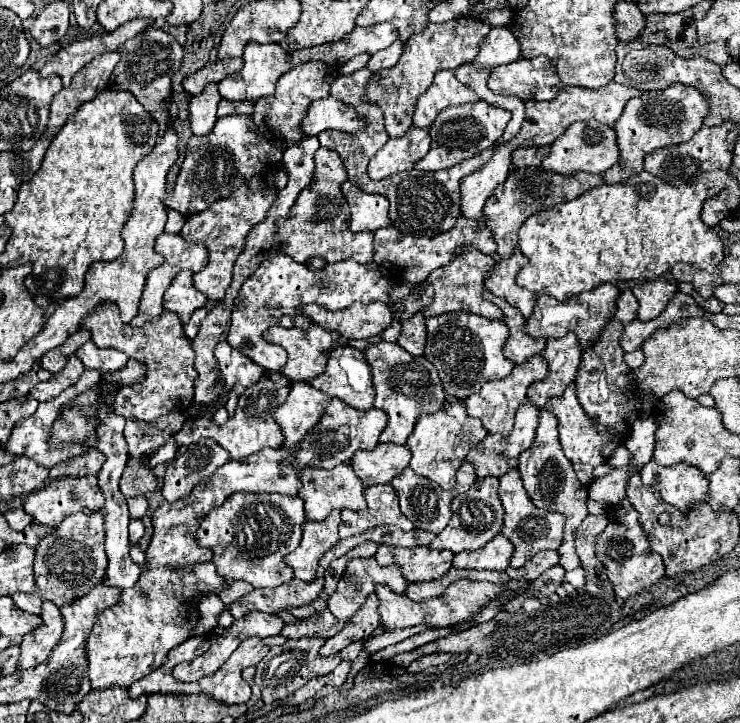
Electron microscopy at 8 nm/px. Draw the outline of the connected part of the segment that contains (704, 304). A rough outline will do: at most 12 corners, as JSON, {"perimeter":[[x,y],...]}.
{"perimeter":[[696,292],[692,298],[700,308],[712,312],[722,312],[724,304],[718,298],[702,298]]}

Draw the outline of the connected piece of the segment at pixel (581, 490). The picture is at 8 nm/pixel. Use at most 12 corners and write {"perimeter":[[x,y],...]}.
{"perimeter":[[540,410],[518,470],[538,508],[566,516],[564,546],[588,516],[588,492]]}

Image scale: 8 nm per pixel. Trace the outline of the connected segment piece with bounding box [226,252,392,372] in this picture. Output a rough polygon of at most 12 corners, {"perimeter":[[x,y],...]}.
{"perimeter":[[268,252],[242,284],[226,340],[266,370],[286,354],[262,334],[296,310],[388,300],[376,262],[328,264],[312,272]]}

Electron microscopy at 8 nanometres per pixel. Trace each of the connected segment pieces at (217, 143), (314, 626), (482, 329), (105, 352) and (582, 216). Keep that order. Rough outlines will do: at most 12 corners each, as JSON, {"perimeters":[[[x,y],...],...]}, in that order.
{"perimeters":[[[250,116],[190,136],[164,206],[190,218],[282,152]],[[326,608],[286,624],[286,638],[330,638],[344,622]],[[468,312],[426,318],[424,356],[452,398],[514,364],[508,328]],[[92,340],[76,350],[84,368],[102,374],[128,362],[124,352],[98,348]],[[642,170],[532,214],[516,284],[562,302],[714,270],[706,186]]]}

